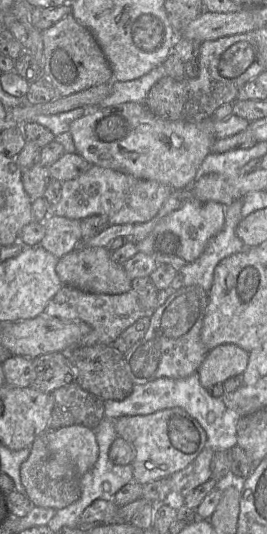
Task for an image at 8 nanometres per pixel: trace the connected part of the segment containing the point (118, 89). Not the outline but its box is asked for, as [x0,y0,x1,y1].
[96,65,165,108]

